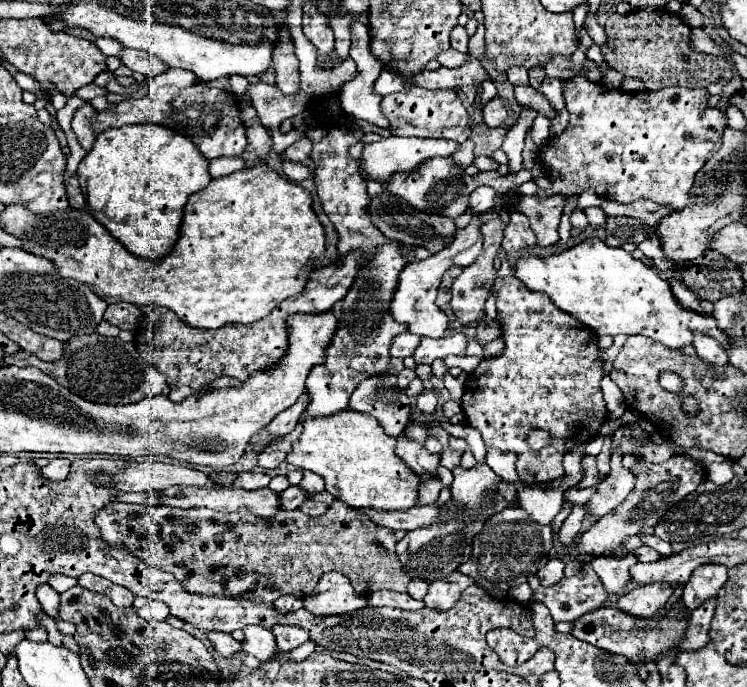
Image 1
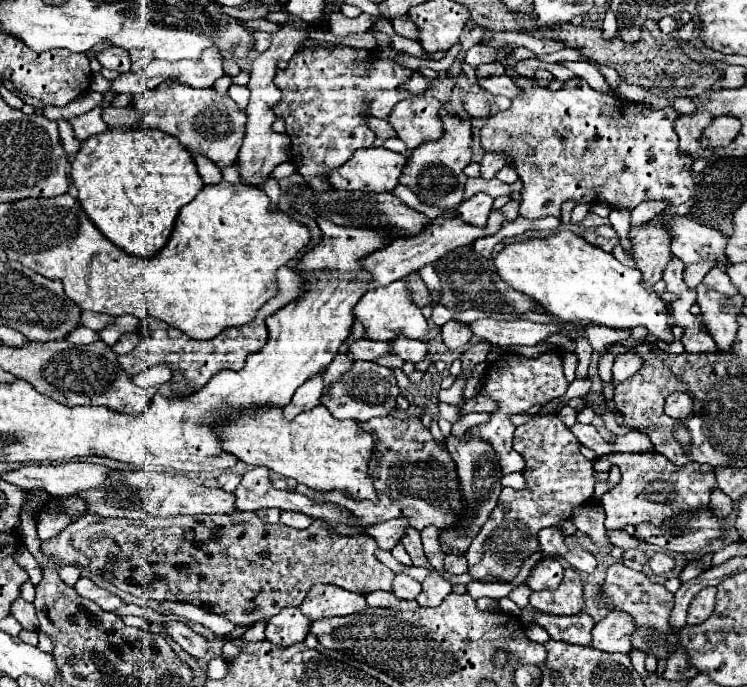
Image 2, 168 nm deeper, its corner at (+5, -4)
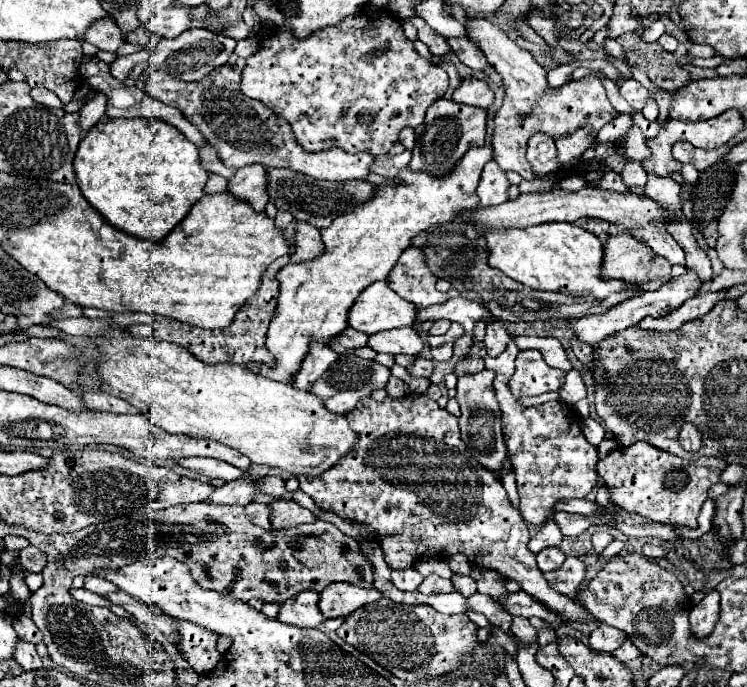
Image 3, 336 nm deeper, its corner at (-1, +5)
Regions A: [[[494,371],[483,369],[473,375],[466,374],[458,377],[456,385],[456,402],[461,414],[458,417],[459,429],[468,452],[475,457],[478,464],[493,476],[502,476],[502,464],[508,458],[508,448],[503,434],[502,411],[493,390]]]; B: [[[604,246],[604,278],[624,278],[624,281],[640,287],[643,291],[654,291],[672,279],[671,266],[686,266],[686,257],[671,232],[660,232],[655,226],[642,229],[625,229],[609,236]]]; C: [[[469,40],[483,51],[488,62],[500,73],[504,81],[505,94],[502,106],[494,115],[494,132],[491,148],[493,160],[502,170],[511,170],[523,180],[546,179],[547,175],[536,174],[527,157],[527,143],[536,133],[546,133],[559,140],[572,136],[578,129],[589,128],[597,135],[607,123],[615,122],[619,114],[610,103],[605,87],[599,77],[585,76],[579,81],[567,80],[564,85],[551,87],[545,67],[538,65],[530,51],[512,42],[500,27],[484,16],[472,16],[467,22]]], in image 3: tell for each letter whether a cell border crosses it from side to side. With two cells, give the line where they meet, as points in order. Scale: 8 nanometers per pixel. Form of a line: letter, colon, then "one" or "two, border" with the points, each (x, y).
A: one
B: two, border (631, 230), (635, 236), (662, 256), (670, 266)
C: one

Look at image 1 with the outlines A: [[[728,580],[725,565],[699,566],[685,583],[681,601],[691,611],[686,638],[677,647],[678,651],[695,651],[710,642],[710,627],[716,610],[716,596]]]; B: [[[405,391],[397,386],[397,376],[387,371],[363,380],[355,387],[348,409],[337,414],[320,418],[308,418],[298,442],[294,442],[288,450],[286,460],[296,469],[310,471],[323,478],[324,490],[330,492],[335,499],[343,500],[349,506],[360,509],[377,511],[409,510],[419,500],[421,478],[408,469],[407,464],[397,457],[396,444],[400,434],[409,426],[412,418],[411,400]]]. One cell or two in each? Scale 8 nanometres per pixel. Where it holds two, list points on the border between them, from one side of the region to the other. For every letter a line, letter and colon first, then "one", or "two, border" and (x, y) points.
A: two, border (715, 598), (709, 597), (691, 611)
B: two, border (348, 409), (368, 413), (386, 433), (397, 437)

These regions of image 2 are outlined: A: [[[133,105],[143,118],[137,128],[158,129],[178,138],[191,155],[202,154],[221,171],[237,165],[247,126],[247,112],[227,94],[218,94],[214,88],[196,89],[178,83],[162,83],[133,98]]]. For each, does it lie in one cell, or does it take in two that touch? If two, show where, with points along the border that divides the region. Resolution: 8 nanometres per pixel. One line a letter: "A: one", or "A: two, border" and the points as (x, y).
A: one

